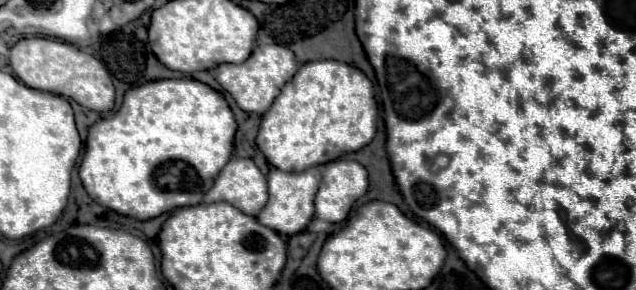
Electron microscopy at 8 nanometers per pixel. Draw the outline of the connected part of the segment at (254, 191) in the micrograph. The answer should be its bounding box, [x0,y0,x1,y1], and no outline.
[203,158,267,216]

